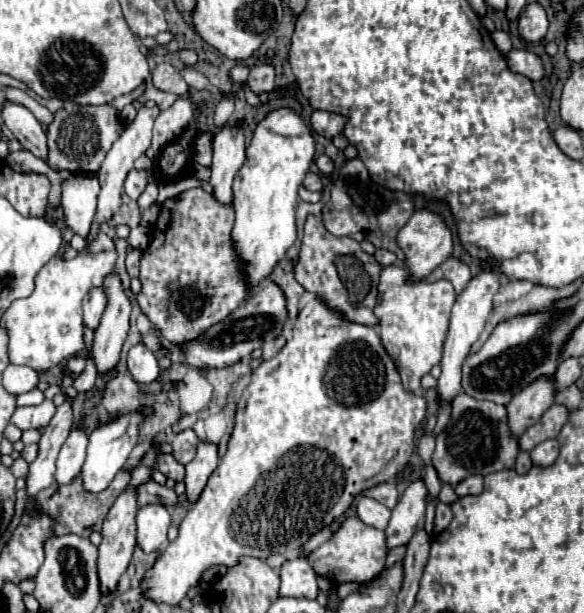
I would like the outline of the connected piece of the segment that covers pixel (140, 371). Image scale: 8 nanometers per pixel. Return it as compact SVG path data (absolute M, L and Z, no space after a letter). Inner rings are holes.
M137 344L137 346L133 346L129 350L127 364L129 364L131 378L135 382L139 382L139 384L151 384L151 382L155 382L159 378L157 358L143 344Z

